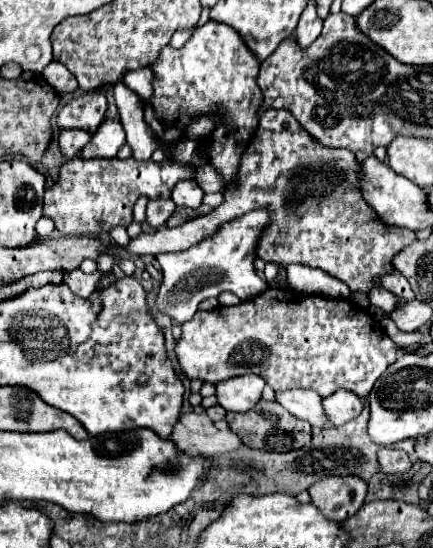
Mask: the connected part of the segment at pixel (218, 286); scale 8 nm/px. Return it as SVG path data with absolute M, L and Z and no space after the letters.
M260 207L244 217L218 225L212 237L202 239L198 245L180 252L160 253L156 259L162 267L164 283L160 285L156 305L162 313L168 313L178 323L190 321L198 309L198 303L210 297L218 297L224 291L236 293L242 301L252 299L268 289L268 283L256 275L254 261L258 257L258 241L270 223L268 209Z

